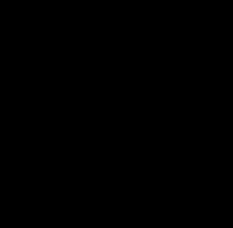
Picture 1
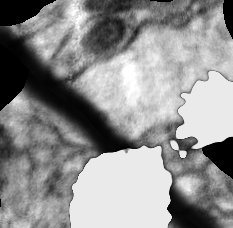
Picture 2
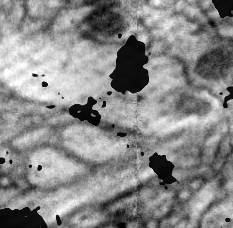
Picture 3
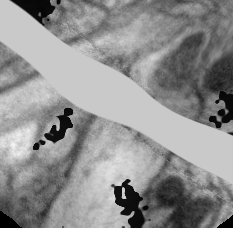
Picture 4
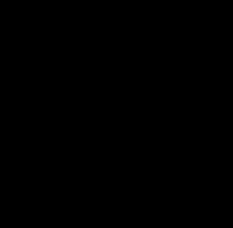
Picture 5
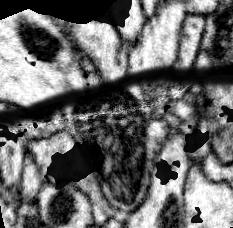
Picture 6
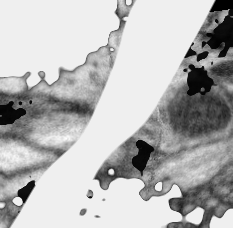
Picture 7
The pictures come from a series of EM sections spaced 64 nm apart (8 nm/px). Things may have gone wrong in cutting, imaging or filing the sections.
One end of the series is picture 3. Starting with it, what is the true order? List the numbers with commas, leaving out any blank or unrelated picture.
3, 4, 7, 2, 6

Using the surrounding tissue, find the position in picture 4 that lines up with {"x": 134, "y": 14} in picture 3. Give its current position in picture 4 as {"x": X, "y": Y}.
{"x": 191, "y": 181}

